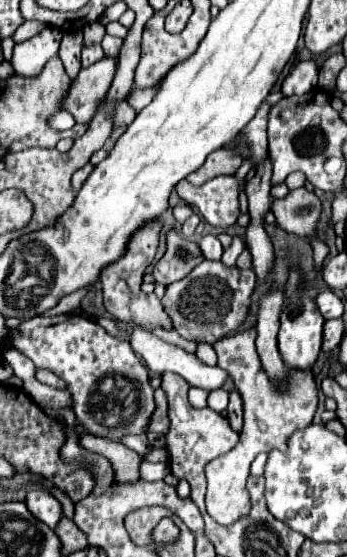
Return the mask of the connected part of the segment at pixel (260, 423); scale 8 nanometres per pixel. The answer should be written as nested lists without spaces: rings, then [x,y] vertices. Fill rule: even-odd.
[[[255,328],[237,332],[233,336],[221,338],[213,348],[217,348],[217,366],[223,368],[229,378],[235,384],[235,390],[243,398],[245,406],[245,426],[241,430],[239,444],[225,456],[219,456],[217,460],[211,460],[207,464],[205,476],[207,480],[207,492],[205,505],[208,514],[219,524],[231,526],[237,520],[245,518],[251,510],[251,498],[245,488],[249,466],[261,452],[271,452],[271,448],[285,448],[287,436],[291,436],[293,430],[305,428],[313,422],[315,410],[317,410],[317,384],[311,370],[295,370],[289,368],[287,372],[287,388],[279,392],[271,380],[267,380],[267,372],[263,372],[263,366],[259,364],[259,354],[255,350]]]

